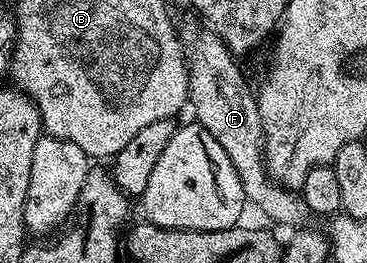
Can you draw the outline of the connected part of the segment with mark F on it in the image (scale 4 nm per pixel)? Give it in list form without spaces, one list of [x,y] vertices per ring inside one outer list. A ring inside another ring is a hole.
[[[213,32],[199,34],[185,46],[187,79],[189,80],[190,109],[195,109],[194,121],[205,127],[209,136],[225,148],[225,156],[233,164],[241,180],[244,199],[251,202],[267,218],[280,222],[283,226],[299,228],[309,218],[309,211],[302,197],[296,191],[286,190],[280,182],[273,182],[267,173],[263,160],[263,125],[256,95],[247,87],[243,74],[239,71],[236,55]]]

